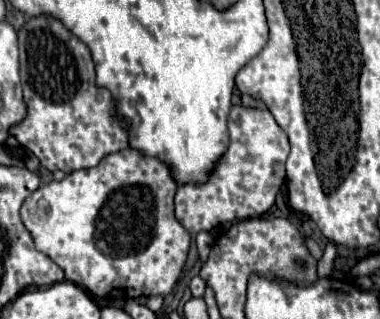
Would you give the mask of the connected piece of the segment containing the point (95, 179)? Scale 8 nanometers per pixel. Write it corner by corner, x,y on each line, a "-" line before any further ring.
126,148
120,150
116,154
108,154
98,166
88,168
88,170
76,170
66,174
60,182
50,182
38,188
38,192
30,194
24,204
22,204
22,222
26,226
26,230
30,232
36,250
44,252
46,256
50,256
66,274
68,282
74,282
82,288
86,288
88,292
100,296
100,298
116,298
116,300
132,300
132,298
140,298
140,296
166,296
174,290
178,276
184,268
184,262
188,258
188,248
190,248
190,234
188,230
174,218
174,194
176,194
178,184
174,182
170,168
160,162
158,158
144,158
140,152

